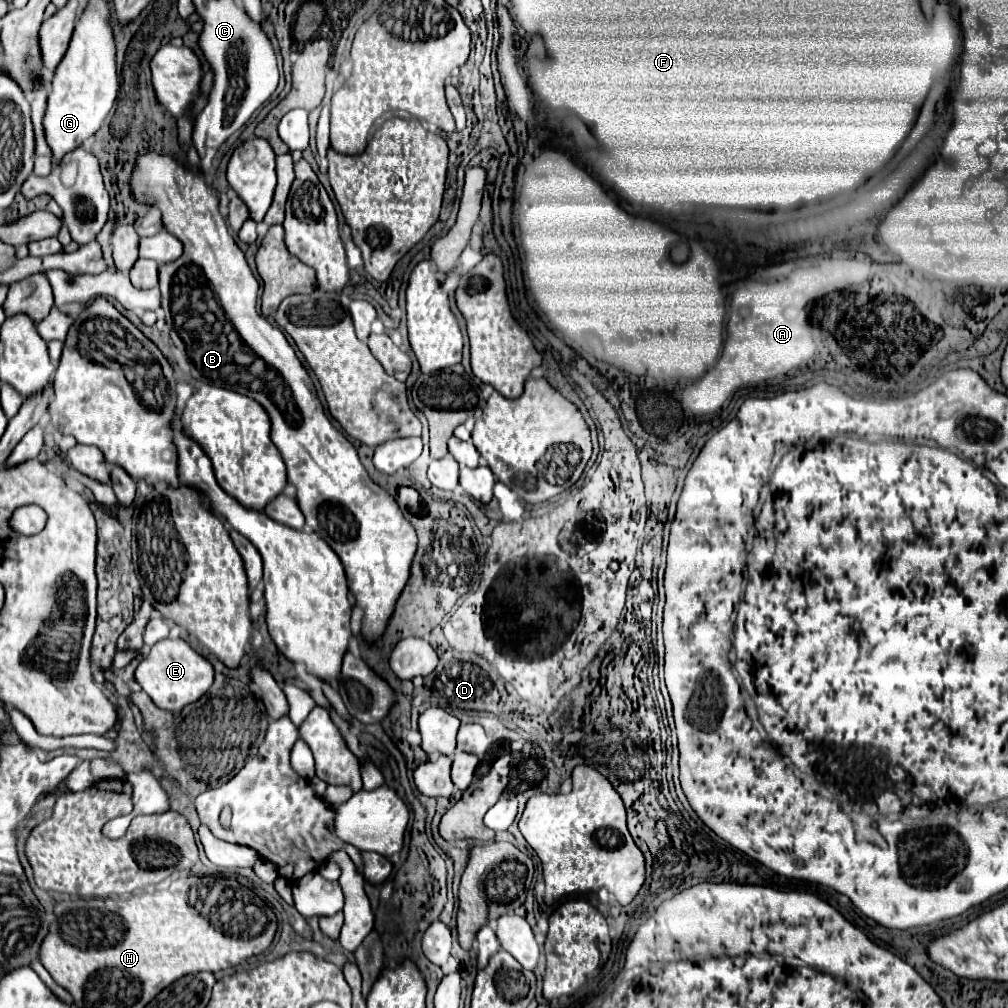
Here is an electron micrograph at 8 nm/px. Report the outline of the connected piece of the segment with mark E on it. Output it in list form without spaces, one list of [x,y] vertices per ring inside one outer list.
[[[162,639],[140,661],[134,679],[148,693],[156,707],[170,713],[180,713],[184,705],[198,701],[210,689],[214,683],[214,667],[184,639]]]

